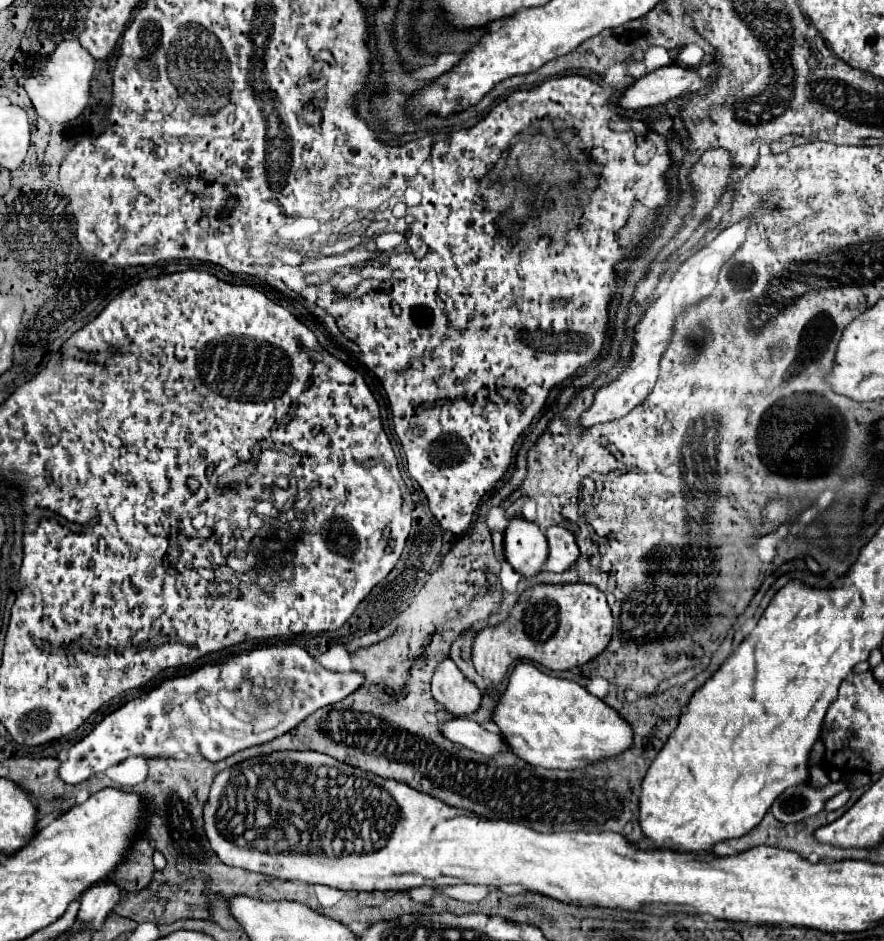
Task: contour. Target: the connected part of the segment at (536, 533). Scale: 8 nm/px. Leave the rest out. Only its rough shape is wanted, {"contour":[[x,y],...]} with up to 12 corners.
{"contour":[[525,517],[509,521],[505,559],[527,579],[547,561],[545,533]]}

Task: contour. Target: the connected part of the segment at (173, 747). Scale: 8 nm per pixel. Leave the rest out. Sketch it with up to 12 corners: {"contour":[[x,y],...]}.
{"contour":[[296,644],[171,677],[107,715],[59,775],[221,761],[365,683]]}

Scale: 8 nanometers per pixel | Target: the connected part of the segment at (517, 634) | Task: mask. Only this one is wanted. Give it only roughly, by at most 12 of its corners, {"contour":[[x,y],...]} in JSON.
{"contour":[[535,583],[477,633],[471,661],[509,665],[585,665],[611,641],[605,593]]}

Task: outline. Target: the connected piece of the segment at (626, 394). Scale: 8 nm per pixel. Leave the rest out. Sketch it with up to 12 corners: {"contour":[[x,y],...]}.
{"contour":[[727,227],[671,277],[633,329],[631,363],[601,385],[579,425],[621,419],[653,391],[673,319],[717,287],[743,245]]}

